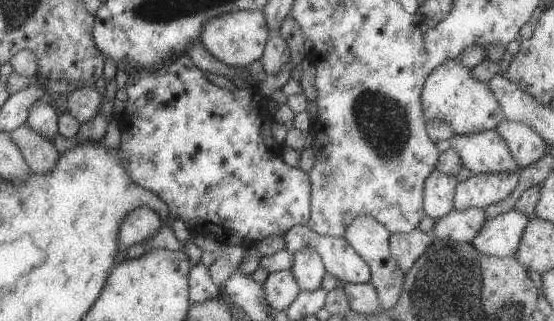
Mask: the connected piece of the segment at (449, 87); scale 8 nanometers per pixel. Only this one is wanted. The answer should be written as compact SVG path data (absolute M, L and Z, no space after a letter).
M458 59L435 66L425 78L421 92L423 117L448 123L454 135L479 133L494 129L503 119L503 112L486 83L472 77L470 69Z

